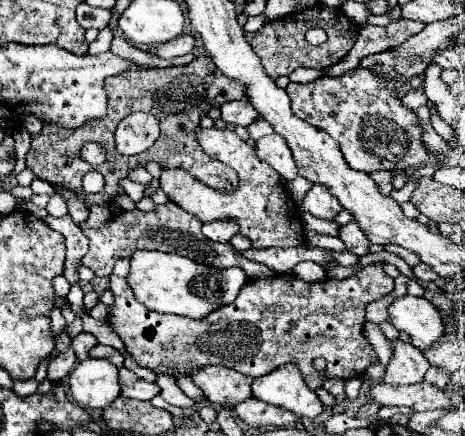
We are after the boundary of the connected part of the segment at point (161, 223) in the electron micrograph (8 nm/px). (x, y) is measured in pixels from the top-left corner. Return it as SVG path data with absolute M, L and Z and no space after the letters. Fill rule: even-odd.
M169 202L165 206L159 206L153 212L141 212L141 210L121 212L109 224L105 224L105 228L99 228L99 230L91 230L83 222L81 224L81 230L89 238L89 252L83 256L81 264L87 266L87 268L91 268L95 272L95 276L111 276L111 270L113 270L115 260L117 258L131 258L131 254L135 250L175 252L175 254L187 256L187 258L191 258L191 260L195 260L199 264L213 266L213 268L219 268L219 270L221 268L239 266L239 268L245 270L247 276L251 276L251 280L277 275L275 271L269 269L267 266L243 258L237 250L233 250L231 244L219 244L219 242L207 240L201 234L201 222L199 222L199 218L195 218L189 212L181 210L173 202Z

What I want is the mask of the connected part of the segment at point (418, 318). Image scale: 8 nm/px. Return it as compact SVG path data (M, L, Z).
M399 296L393 304L387 306L389 322L411 336L411 344L419 350L425 350L443 334L443 322L437 308L417 296Z

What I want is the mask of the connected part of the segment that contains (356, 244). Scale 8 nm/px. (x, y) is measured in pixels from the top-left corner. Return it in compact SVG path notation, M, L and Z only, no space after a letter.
M349 222L347 226L341 226L339 230L339 238L345 242L347 250L357 254L357 256L365 256L369 254L369 238L365 236L365 232L357 226L357 222Z

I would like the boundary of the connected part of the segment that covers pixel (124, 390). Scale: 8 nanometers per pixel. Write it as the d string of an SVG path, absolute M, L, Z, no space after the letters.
M125 366L119 370L119 386L121 386L121 396L137 398L137 400L151 400L161 392L157 384L149 384L141 380L137 374L133 374Z

